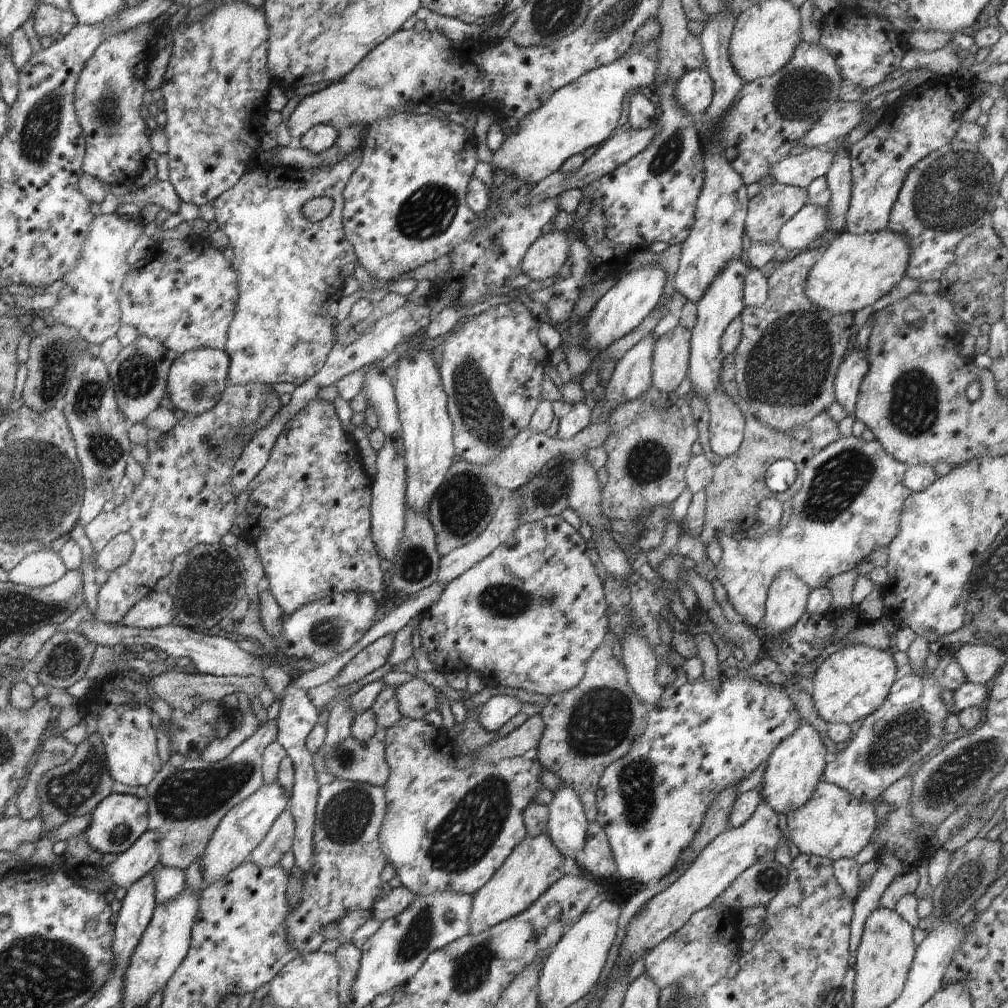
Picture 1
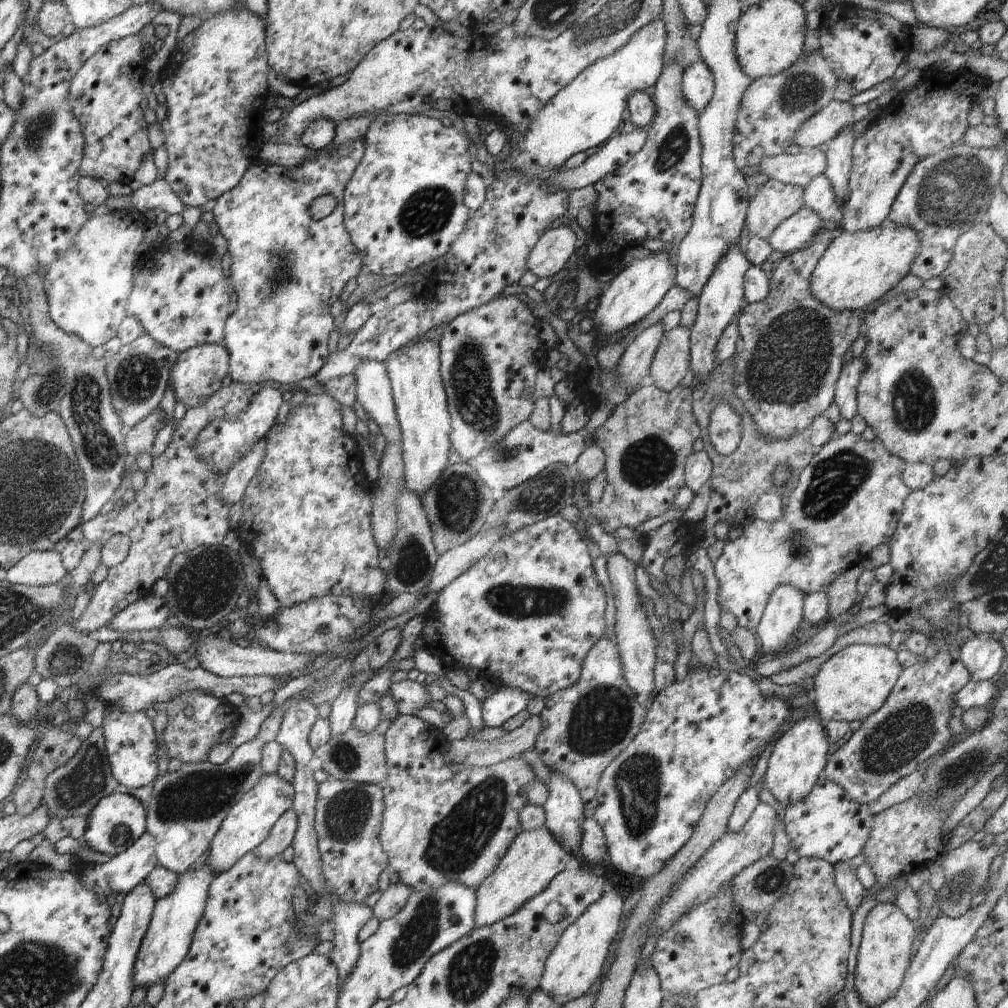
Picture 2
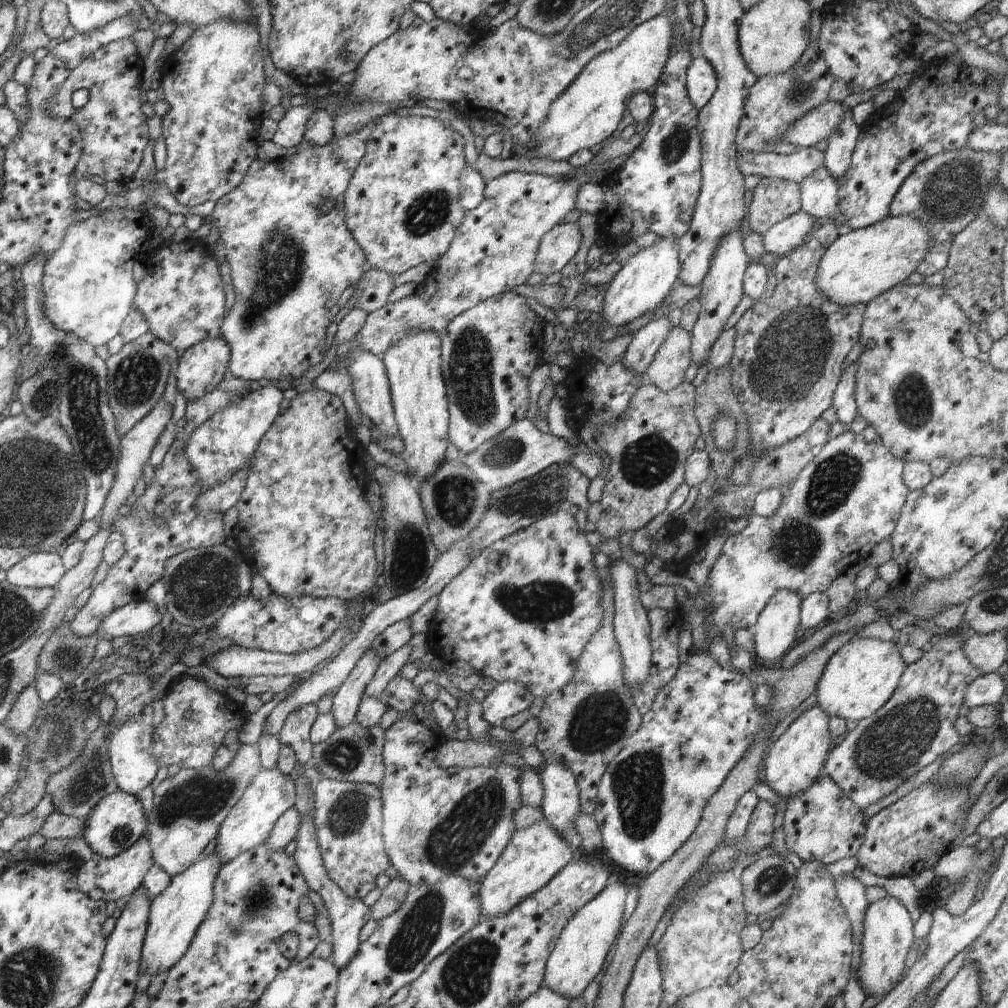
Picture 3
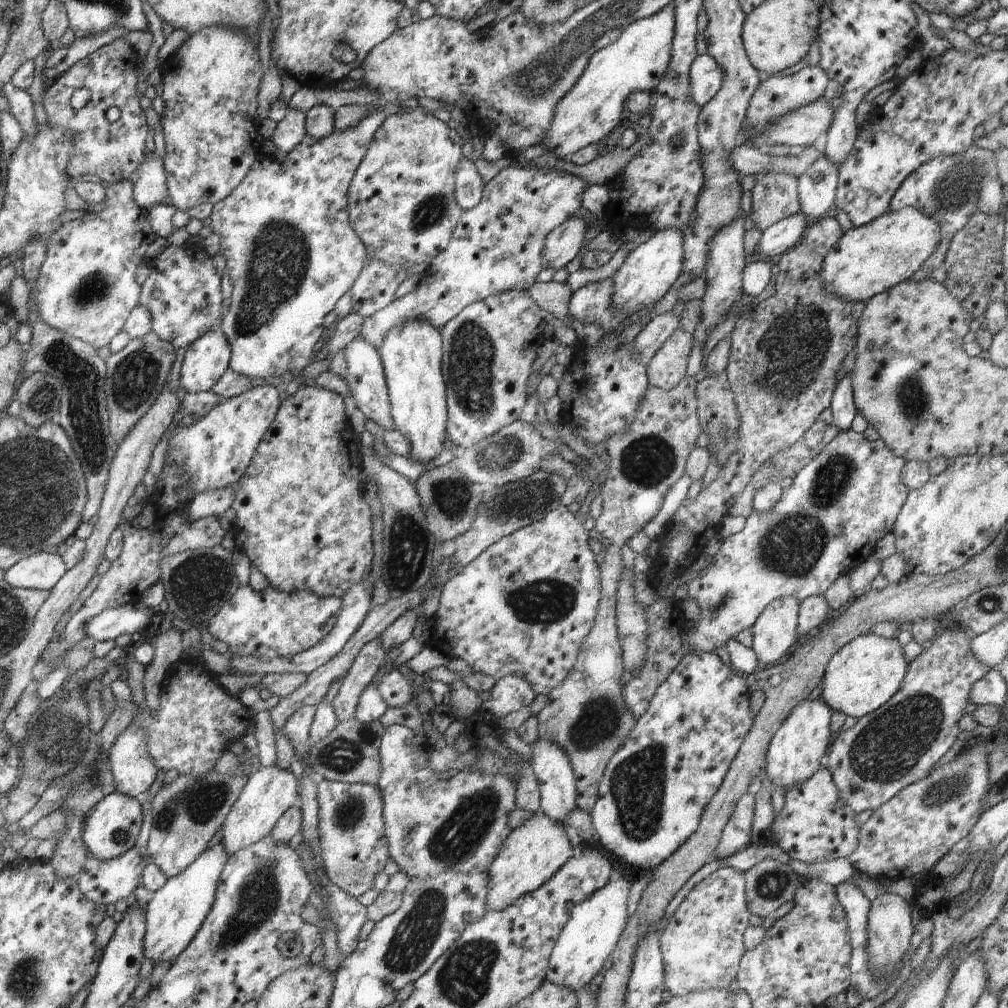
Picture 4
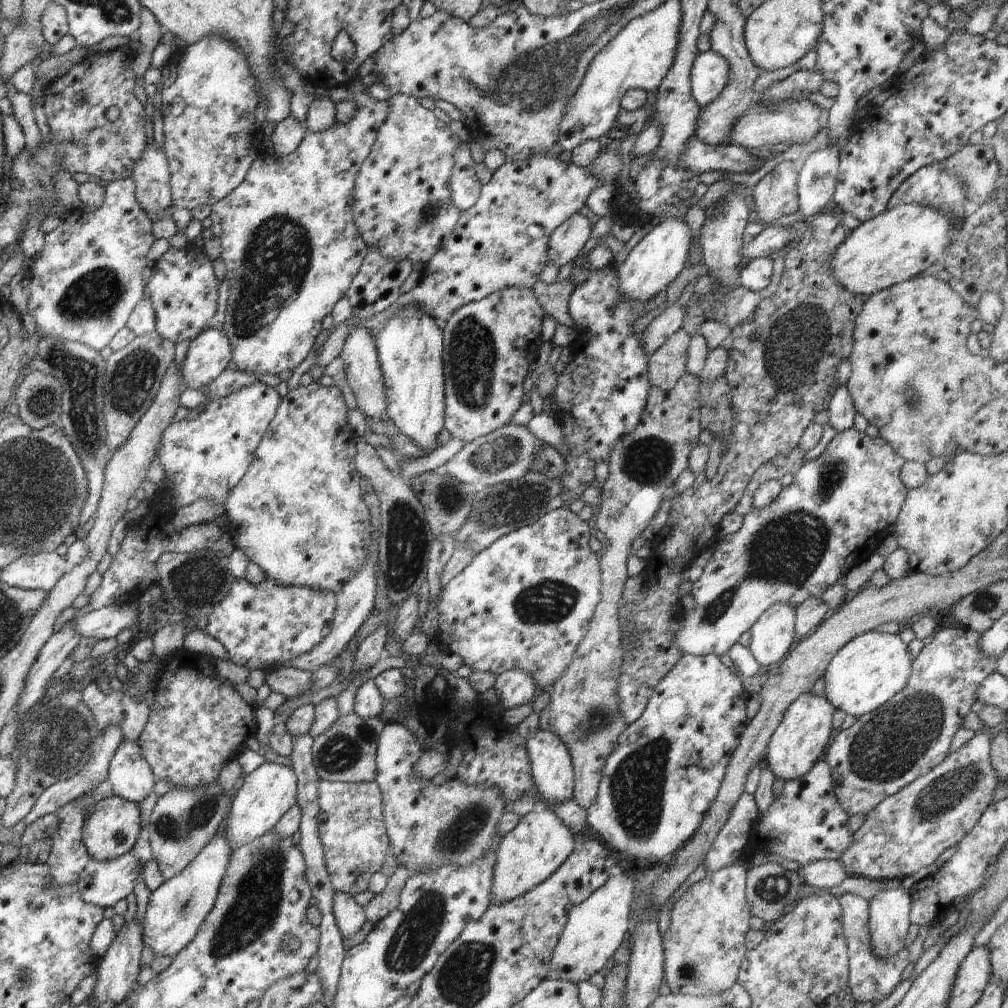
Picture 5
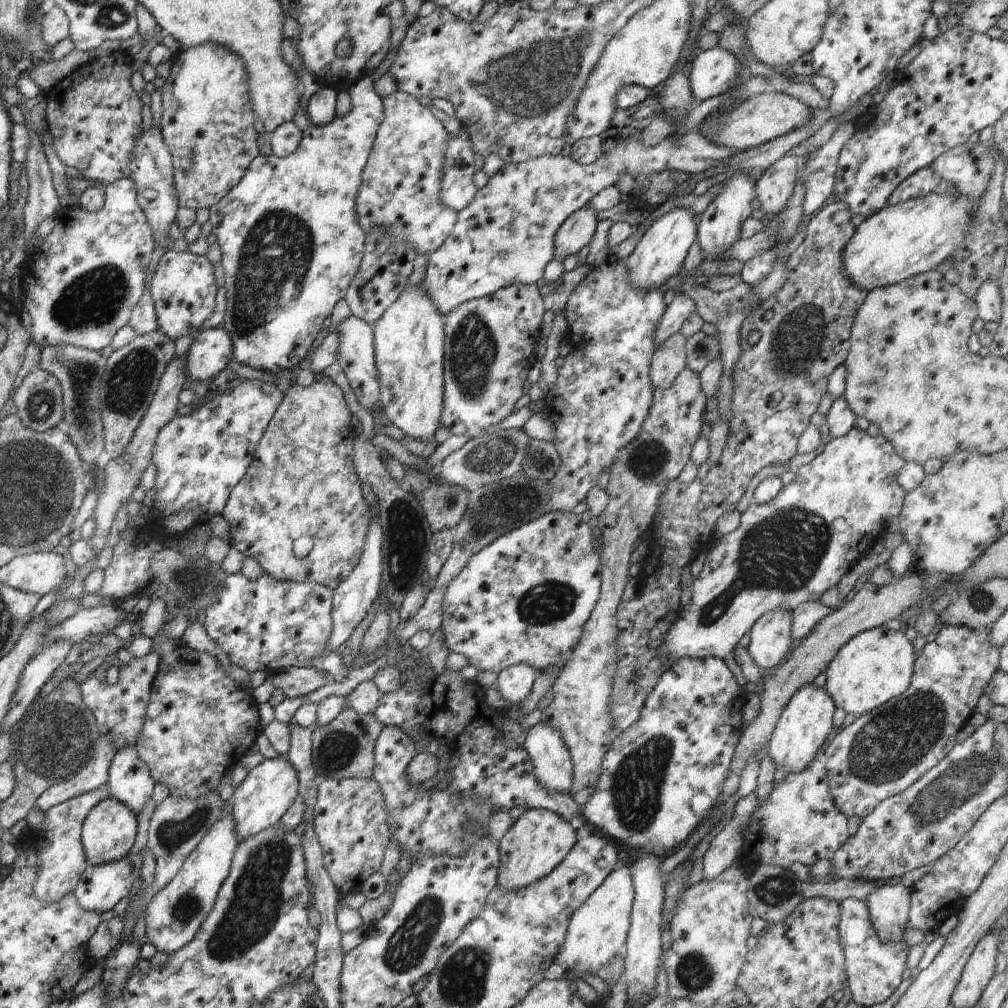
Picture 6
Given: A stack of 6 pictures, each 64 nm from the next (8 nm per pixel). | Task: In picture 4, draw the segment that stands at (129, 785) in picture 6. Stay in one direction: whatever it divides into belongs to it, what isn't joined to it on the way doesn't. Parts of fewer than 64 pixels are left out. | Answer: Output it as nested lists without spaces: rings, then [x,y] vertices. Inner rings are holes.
[[[128,726],[110,748],[110,772],[120,794],[137,798],[154,784],[158,772],[146,750],[146,726]]]

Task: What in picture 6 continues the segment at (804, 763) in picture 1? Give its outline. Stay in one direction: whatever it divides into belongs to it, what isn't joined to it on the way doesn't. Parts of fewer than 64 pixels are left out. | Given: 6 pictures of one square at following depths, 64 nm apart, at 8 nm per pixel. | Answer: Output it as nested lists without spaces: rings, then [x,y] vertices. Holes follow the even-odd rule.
[[[812,684],[802,686],[780,715],[780,720],[768,743],[768,756],[772,758],[776,770],[781,769],[785,774],[802,772],[810,766],[819,750],[822,750],[835,732],[833,714],[837,706],[832,698],[822,688],[814,688]]]

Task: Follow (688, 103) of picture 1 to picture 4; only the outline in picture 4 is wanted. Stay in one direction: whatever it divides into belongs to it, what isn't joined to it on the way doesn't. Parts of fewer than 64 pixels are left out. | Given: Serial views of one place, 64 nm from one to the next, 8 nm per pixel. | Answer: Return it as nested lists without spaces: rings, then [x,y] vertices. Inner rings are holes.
[[[708,53],[698,55],[694,59],[688,76],[692,100],[699,107],[703,107],[716,96],[724,78],[718,62],[708,56]]]

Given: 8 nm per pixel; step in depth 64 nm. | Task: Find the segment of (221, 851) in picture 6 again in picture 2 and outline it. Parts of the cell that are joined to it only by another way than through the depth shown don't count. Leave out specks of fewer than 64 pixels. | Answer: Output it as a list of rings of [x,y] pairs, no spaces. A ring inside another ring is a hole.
[[[207,862],[196,870],[188,869],[185,873],[178,875],[178,884],[172,890],[172,894],[156,900],[148,930],[140,944],[138,958],[134,962],[134,974],[132,974],[134,988],[142,986],[144,990],[147,990],[158,980],[165,980],[186,958],[194,930],[206,908],[208,888],[214,877],[215,874],[208,868]]]

